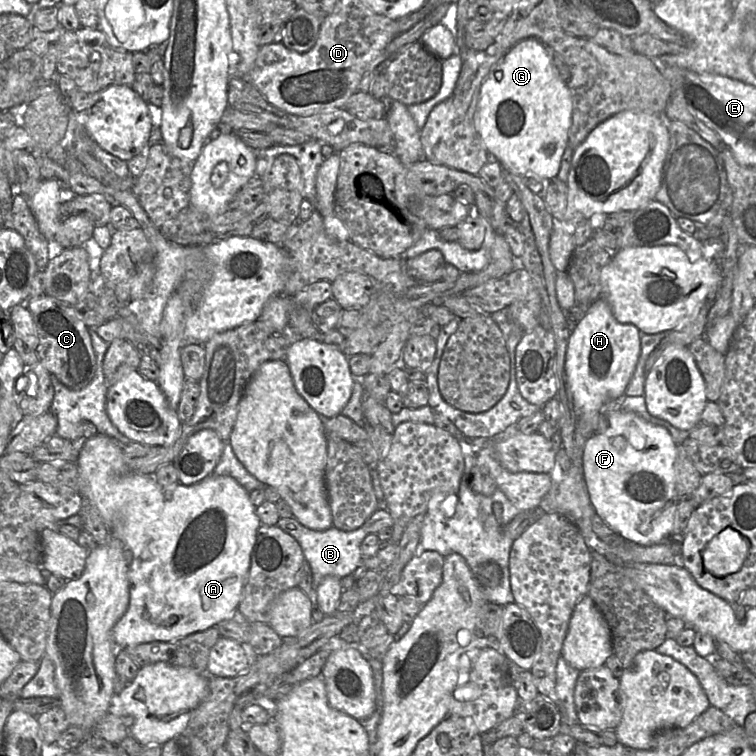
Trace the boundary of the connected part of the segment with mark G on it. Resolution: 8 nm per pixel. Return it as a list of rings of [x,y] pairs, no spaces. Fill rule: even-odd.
[[[535,38],[525,39],[512,47],[491,68],[480,89],[477,109],[474,115],[475,128],[483,141],[489,156],[495,159],[503,169],[522,177],[555,178],[559,172],[562,155],[568,146],[568,134],[572,124],[573,103],[567,82],[561,79],[552,62],[552,50]]]

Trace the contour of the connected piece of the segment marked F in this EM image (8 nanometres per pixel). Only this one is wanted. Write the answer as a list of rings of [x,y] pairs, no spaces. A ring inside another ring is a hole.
[[[615,410],[607,415],[608,427],[601,434],[591,435],[585,442],[583,450],[583,471],[584,479],[589,492],[590,500],[596,513],[604,520],[604,522],[625,540],[642,546],[651,546],[662,541],[668,541],[671,538],[676,507],[678,500],[675,493],[675,460],[677,456],[677,445],[673,441],[670,433],[664,427],[654,425],[634,412]]]

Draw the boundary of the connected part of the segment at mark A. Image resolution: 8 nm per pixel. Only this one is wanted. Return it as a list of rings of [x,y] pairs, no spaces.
[[[97,433],[84,441],[78,459],[79,492],[85,502],[92,504],[109,527],[112,537],[119,538],[126,549],[131,552],[131,563],[127,570],[129,581],[129,606],[125,614],[117,621],[112,630],[113,640],[118,649],[128,649],[142,643],[170,642],[182,639],[188,635],[205,631],[215,627],[224,620],[230,619],[238,609],[243,596],[243,589],[251,563],[251,553],[256,542],[256,535],[262,525],[256,514],[256,508],[250,501],[246,491],[234,478],[230,476],[212,476],[193,485],[176,483],[173,486],[161,486],[152,475],[124,471],[123,454],[120,443],[107,435]]]

